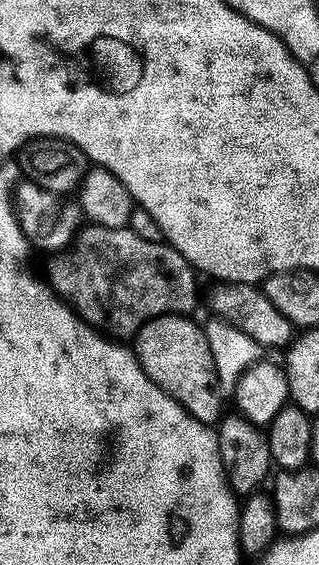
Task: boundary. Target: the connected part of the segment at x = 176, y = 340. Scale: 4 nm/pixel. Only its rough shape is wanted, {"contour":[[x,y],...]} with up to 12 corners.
{"contour":[[157,316],[138,330],[141,369],[199,422],[223,416],[204,327]]}

